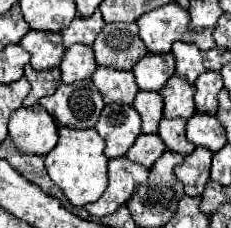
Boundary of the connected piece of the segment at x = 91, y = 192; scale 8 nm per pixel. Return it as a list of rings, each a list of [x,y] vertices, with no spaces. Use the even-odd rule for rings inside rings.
[[[61,126],[57,146],[45,156],[45,168],[49,178],[63,190],[67,200],[73,206],[85,206],[87,202],[95,202],[107,188],[107,158],[103,156],[105,142],[97,134],[95,128],[75,130]]]

